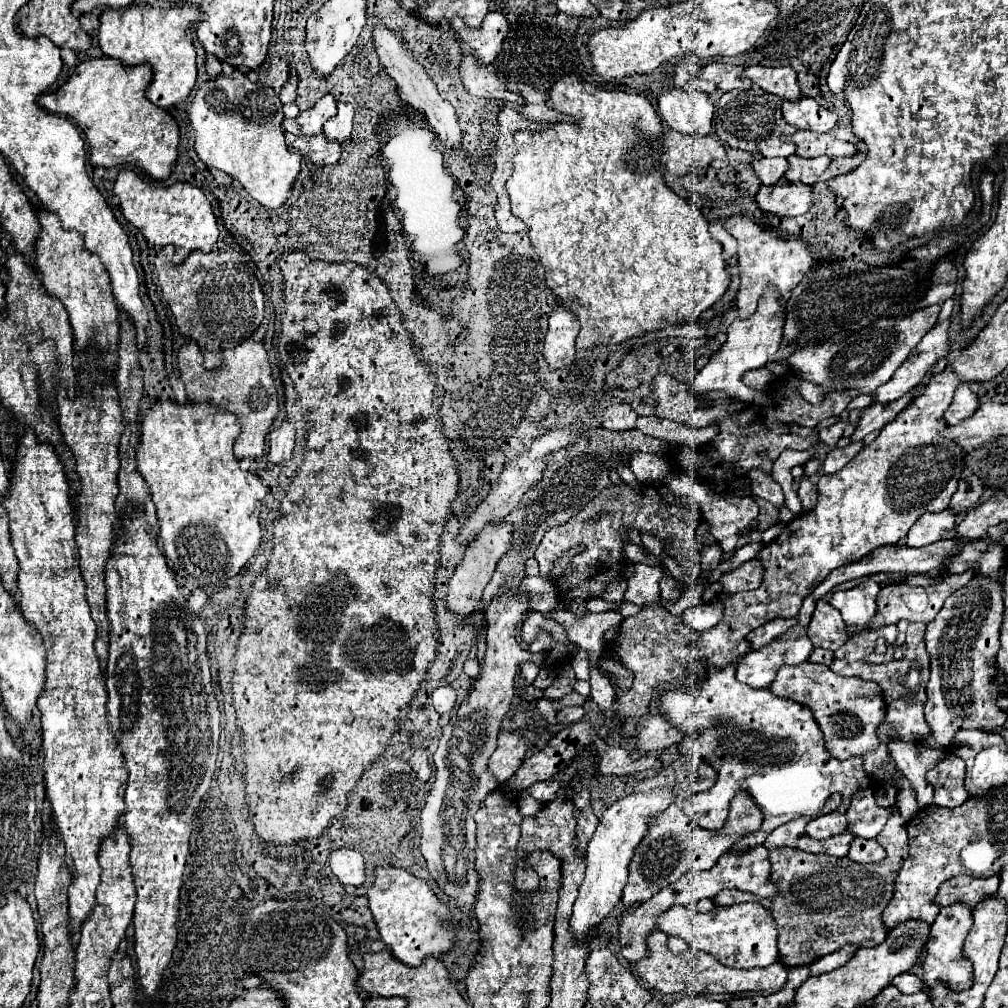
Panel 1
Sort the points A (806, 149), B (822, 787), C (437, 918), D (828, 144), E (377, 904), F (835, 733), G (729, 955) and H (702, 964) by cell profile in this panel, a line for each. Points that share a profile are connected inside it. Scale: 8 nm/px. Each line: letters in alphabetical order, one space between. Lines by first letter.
A D
B
C E
F
G
H

